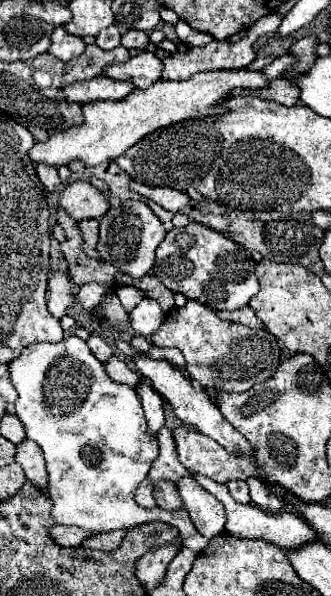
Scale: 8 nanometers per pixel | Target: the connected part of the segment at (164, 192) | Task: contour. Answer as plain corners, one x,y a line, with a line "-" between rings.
136,181
132,183
132,191
156,201
166,211
172,211
172,213
182,211
186,207
186,203
190,201
190,197
184,191
176,191
176,189
170,189
170,187
150,187
150,185
136,183

